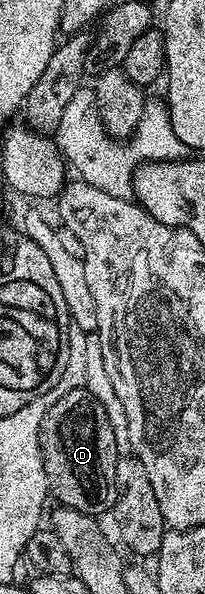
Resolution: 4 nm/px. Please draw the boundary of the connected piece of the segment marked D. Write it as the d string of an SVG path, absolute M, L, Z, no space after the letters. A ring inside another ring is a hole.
M86 388L61 396L45 416L39 433L47 488L60 507L92 516L114 511L117 500L115 465L121 448L115 439L113 424L105 416L105 408Z

